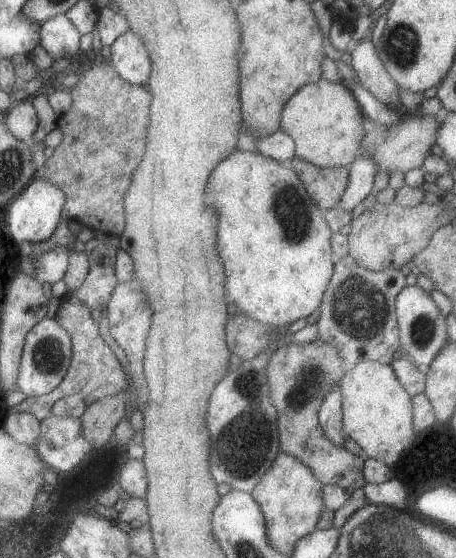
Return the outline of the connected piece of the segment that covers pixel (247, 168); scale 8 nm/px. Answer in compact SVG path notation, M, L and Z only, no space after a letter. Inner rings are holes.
M253 147L234 151L213 170L205 202L219 214L217 250L227 274L227 302L235 304L237 311L247 318L283 332L319 308L334 272L333 232L294 170L263 156Z

